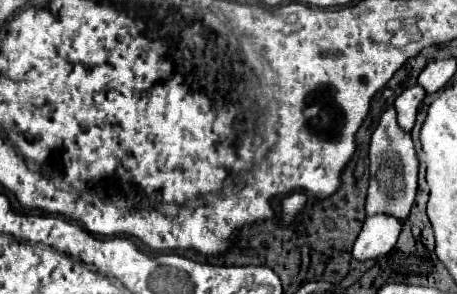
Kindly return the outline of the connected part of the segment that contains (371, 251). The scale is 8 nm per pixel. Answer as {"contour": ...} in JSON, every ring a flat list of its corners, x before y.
{"contour":[[389,214,367,216,361,234,353,246,353,258,369,260,387,254,395,246,401,226,403,222]]}

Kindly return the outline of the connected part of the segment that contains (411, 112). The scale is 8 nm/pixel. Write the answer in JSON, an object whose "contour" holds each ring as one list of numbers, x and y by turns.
{"contour":[[411,86,407,90,403,90,397,100,395,100,395,110,397,110,397,120,401,124,403,130,411,130,415,124,415,114,417,114,417,106,421,104,421,100,425,98,425,90,421,90,421,86]]}

